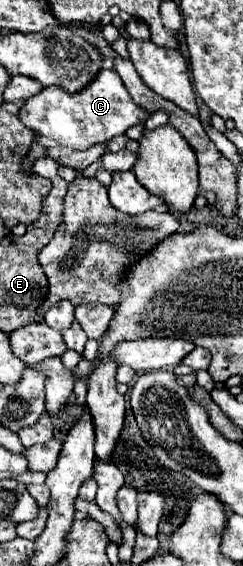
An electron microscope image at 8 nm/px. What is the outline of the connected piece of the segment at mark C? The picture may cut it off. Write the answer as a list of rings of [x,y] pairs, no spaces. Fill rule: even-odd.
[[[101,69],[99,77],[95,77],[91,85],[83,87],[77,93],[67,93],[61,85],[49,85],[41,89],[37,95],[27,99],[25,107],[19,113],[19,119],[29,129],[55,139],[59,145],[85,151],[91,145],[107,143],[113,137],[123,135],[133,125],[141,125],[149,115],[149,111],[135,105],[113,69]]]

